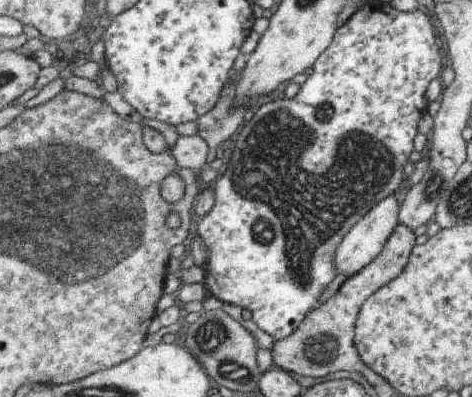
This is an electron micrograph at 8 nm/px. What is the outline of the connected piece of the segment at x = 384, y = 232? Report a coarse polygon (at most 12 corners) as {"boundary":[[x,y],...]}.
{"boundary":[[394,195],[342,241],[337,274],[349,279],[380,254],[398,224]]}

